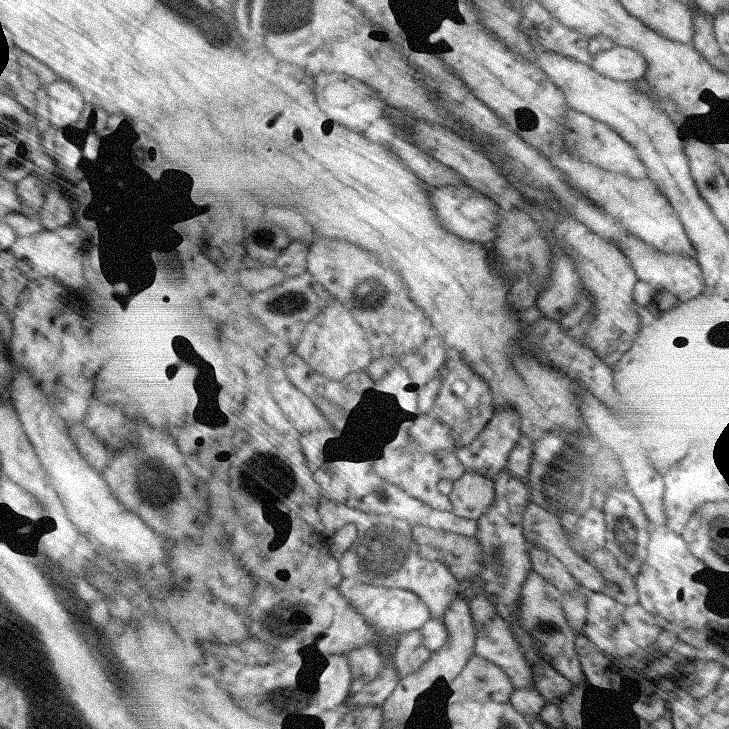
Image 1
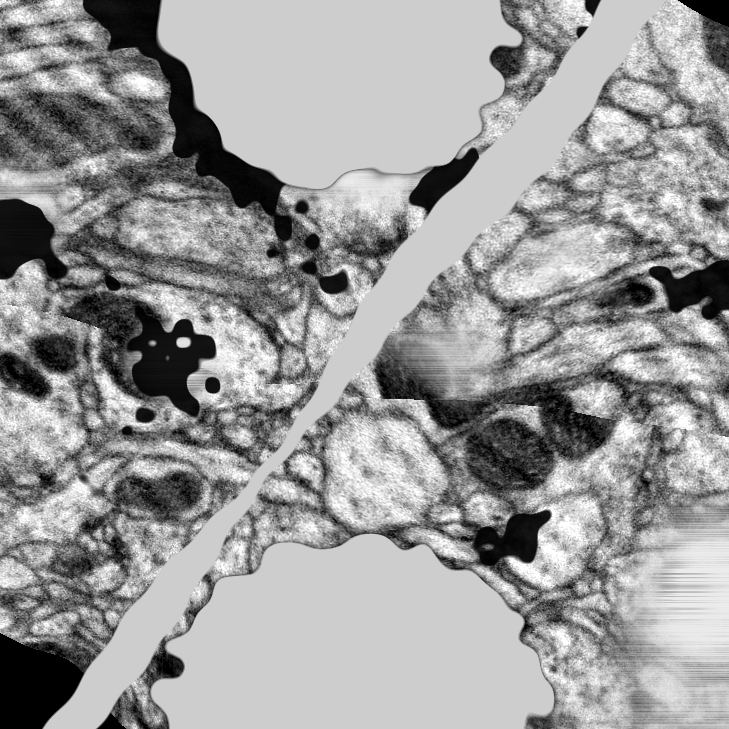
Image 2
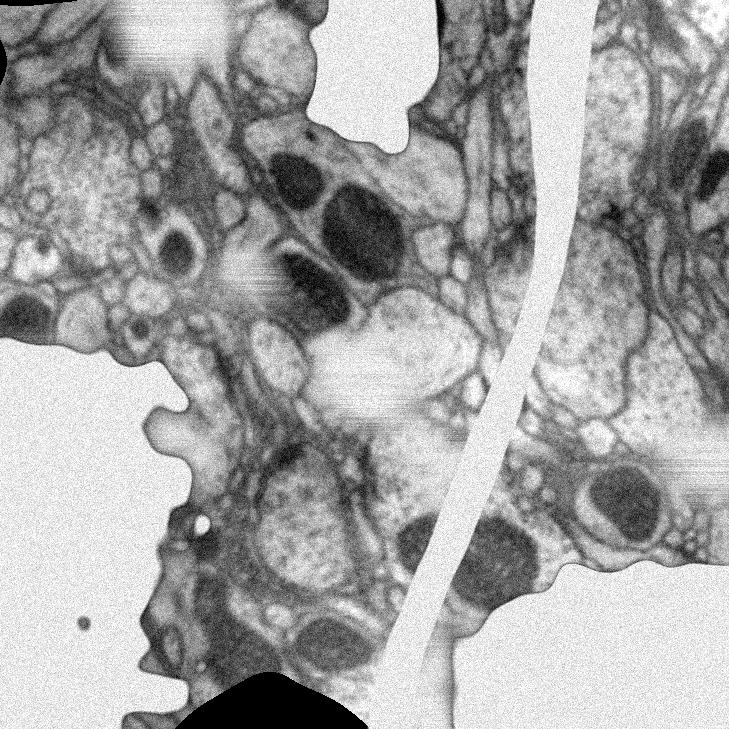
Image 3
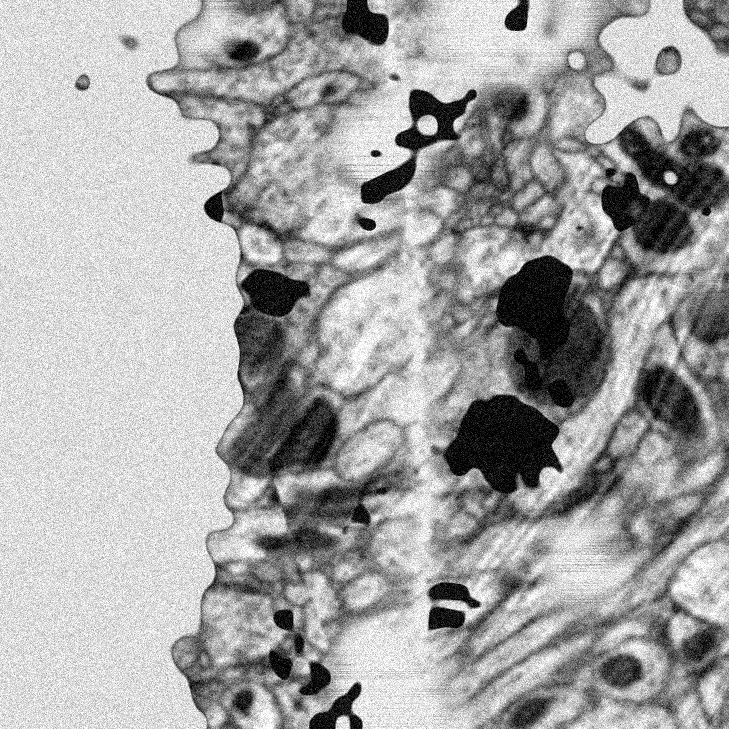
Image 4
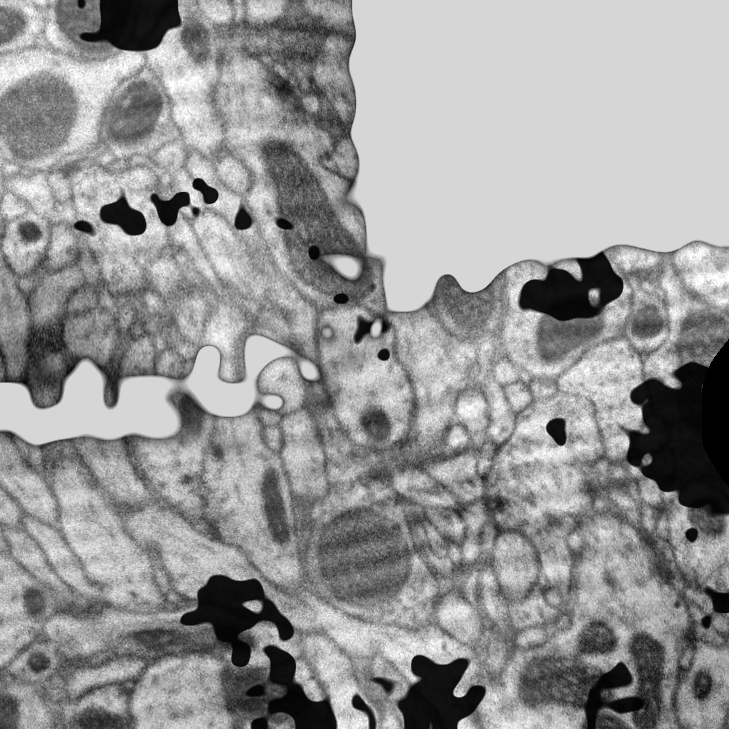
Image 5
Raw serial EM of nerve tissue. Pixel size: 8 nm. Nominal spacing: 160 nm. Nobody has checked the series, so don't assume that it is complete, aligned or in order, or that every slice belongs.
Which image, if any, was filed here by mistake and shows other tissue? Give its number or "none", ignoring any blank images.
1

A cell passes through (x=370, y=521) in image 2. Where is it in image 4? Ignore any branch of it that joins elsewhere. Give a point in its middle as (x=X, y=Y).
(x=372, y=323)

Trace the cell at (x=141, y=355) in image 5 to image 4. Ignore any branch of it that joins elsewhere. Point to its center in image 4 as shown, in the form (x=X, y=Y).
(x=365, y=590)

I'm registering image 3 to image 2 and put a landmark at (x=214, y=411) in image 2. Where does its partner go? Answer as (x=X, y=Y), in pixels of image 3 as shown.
(x=519, y=495)

